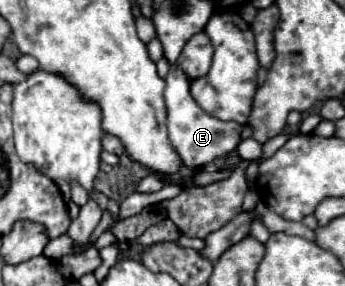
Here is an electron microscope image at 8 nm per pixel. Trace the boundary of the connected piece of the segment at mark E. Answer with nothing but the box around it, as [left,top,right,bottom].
[164,31,242,171]

